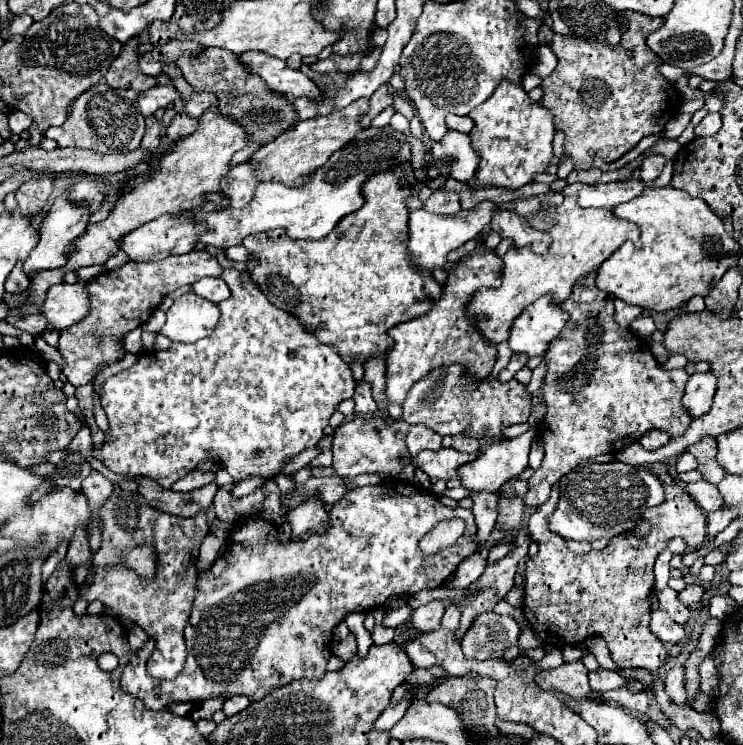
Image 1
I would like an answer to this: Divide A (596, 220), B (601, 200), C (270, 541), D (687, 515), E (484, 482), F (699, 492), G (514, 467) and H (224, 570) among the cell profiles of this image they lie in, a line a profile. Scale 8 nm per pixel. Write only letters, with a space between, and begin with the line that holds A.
A
B
C H
D
E G
F

